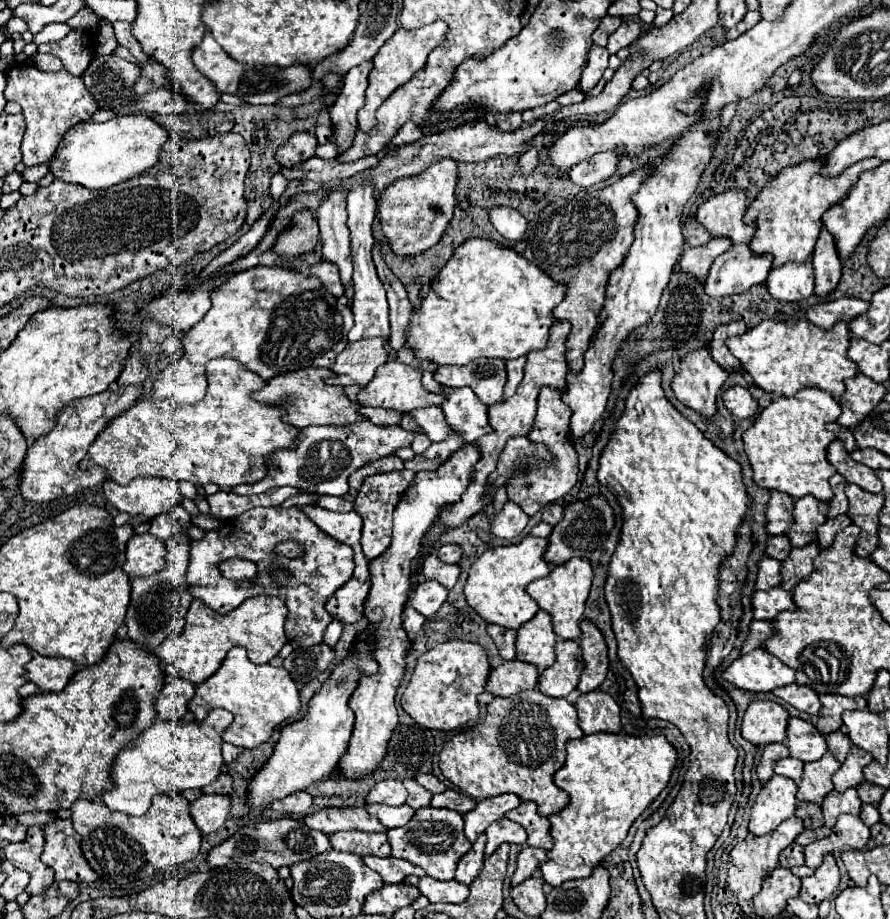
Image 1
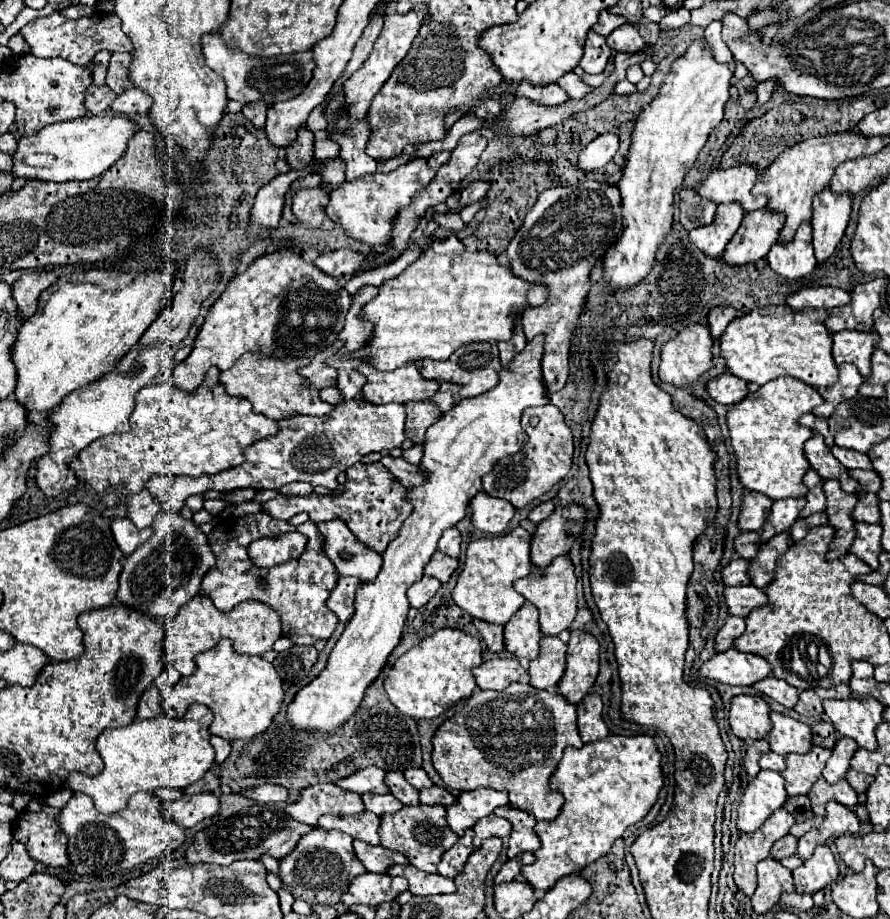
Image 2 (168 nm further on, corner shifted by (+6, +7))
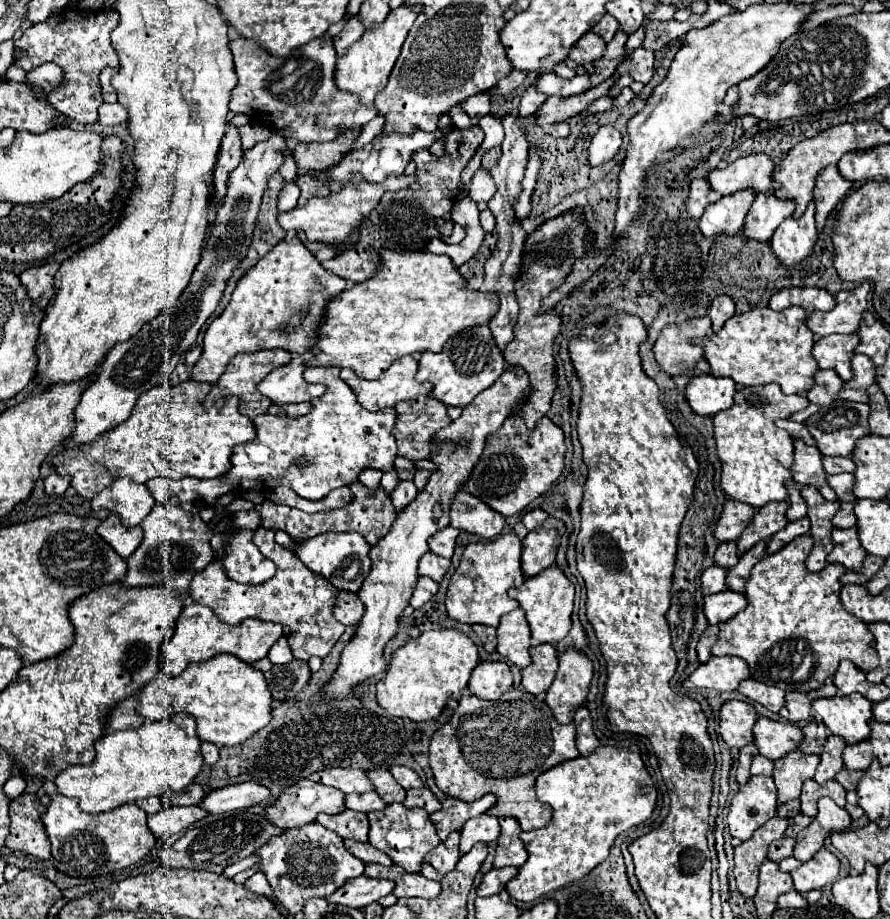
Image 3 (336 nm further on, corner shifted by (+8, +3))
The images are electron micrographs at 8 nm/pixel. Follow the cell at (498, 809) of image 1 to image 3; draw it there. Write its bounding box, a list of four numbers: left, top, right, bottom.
[431,794,497,840]

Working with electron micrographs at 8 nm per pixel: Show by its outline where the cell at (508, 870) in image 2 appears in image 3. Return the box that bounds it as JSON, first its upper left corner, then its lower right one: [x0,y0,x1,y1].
[477,868,507,896]

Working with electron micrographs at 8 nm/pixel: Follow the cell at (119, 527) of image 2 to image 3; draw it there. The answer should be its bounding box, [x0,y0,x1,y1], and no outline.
[97,514,143,558]

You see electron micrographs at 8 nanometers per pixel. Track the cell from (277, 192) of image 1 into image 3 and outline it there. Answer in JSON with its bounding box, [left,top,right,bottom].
[279,152,297,182]

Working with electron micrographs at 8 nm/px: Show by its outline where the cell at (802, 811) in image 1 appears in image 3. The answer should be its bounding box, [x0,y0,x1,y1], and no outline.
[777,800,801,818]

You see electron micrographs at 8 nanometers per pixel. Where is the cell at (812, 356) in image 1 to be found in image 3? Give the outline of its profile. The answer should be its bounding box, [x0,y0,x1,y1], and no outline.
[699,306,819,394]

